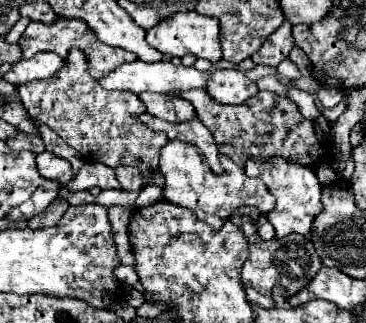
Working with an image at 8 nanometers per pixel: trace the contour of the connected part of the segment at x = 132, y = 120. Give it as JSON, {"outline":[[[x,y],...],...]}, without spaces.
{"outline":[[[77,48],[69,50],[65,68],[53,76],[53,80],[33,80],[33,84],[21,84],[19,96],[29,112],[41,124],[47,124],[57,132],[85,162],[101,162],[117,168],[121,164],[135,166],[139,170],[159,168],[159,150],[169,140],[163,132],[153,132],[137,118],[137,108],[145,108],[143,102],[131,92],[107,92],[87,72],[87,58]]]}

